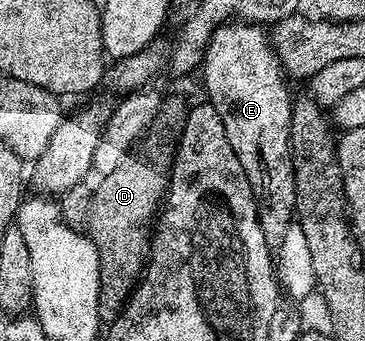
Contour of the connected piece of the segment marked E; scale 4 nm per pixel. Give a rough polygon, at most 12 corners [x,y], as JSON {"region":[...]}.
{"region":[[223,23],[207,102],[252,186],[262,237],[296,214],[294,99],[265,28]]}

